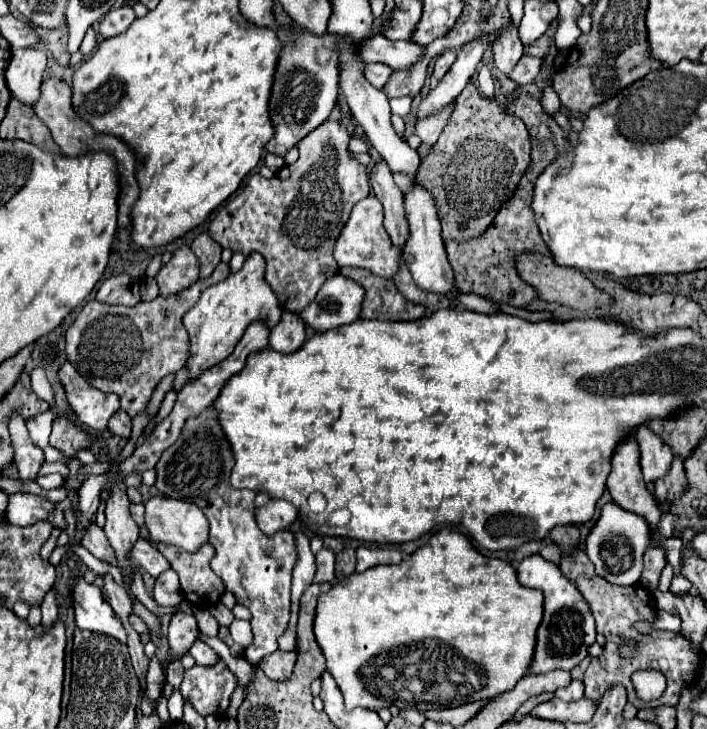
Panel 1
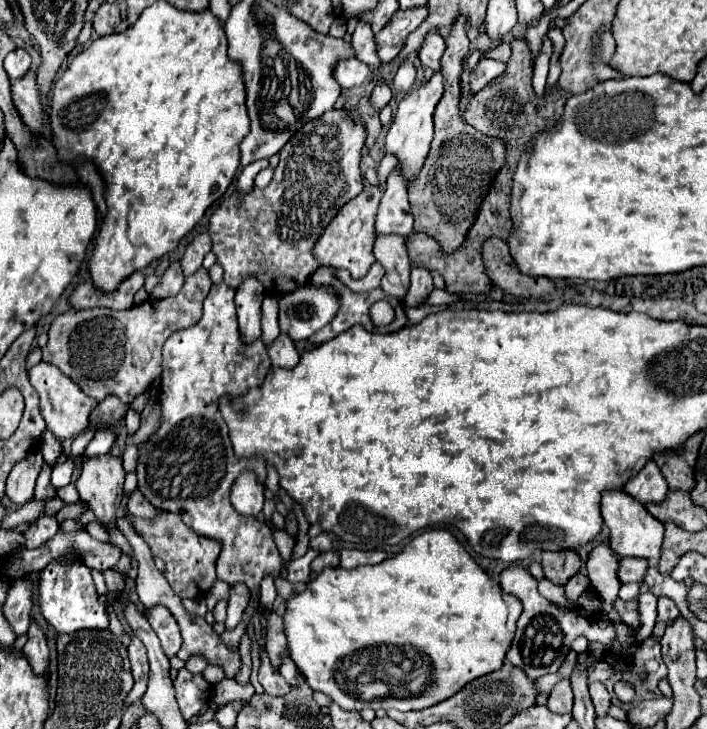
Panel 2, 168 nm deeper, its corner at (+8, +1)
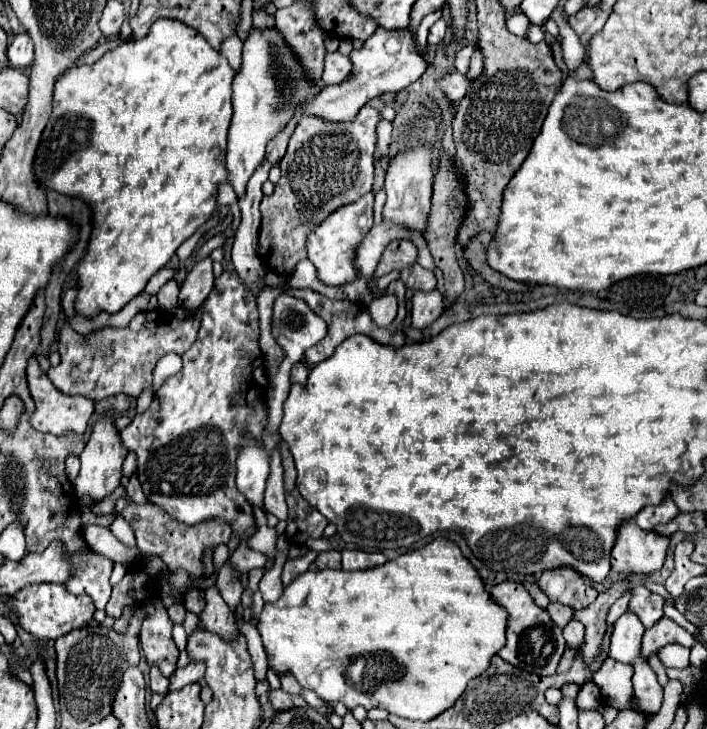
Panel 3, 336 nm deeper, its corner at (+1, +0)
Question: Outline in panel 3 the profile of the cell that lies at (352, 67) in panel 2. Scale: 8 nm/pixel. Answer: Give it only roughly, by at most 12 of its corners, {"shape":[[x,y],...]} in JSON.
{"shape":[[327,53],[323,83],[343,83],[351,75],[351,59]]}

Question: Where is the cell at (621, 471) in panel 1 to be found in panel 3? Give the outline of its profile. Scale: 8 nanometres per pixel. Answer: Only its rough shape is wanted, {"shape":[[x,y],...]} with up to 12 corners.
{"shape":[[633,519],[617,531],[611,565],[623,577],[663,567],[669,537]]}

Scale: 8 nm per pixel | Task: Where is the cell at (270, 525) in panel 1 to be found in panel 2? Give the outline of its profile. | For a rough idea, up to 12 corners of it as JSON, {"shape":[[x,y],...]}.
{"shape":[[244,470],[232,484],[230,502],[236,512],[258,516],[264,486]]}

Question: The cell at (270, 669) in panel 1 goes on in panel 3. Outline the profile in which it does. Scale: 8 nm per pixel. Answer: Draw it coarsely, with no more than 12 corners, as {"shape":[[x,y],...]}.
{"shape":[[271,689],[269,701],[277,711],[305,707],[303,697]]}

